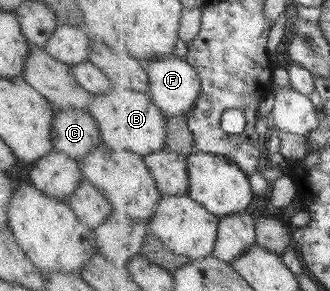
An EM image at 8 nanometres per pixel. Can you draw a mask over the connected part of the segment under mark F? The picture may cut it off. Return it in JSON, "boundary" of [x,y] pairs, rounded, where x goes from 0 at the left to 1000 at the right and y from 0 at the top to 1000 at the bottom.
{"boundary":[[[524,186],[439,220],[455,265],[452,320],[470,357],[491,375],[506,409],[536,399],[567,405],[615,306],[594,234],[570,220],[558,196]]]}

